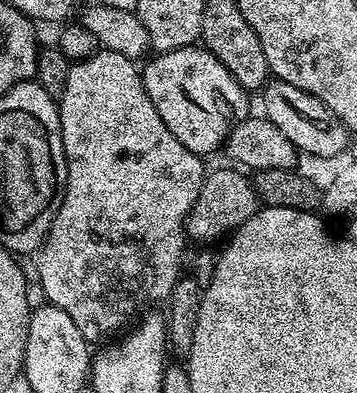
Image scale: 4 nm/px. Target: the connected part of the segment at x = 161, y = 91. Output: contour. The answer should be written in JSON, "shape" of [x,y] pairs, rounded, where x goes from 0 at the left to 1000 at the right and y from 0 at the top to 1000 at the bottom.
{"shape":[[[557,115],[504,120],[426,145],[398,168],[403,221],[431,275],[443,275],[443,295],[454,295],[454,316],[465,316],[532,387],[585,397],[613,372],[619,379],[636,364],[641,336],[697,298],[697,232],[678,226],[627,165]]]}

